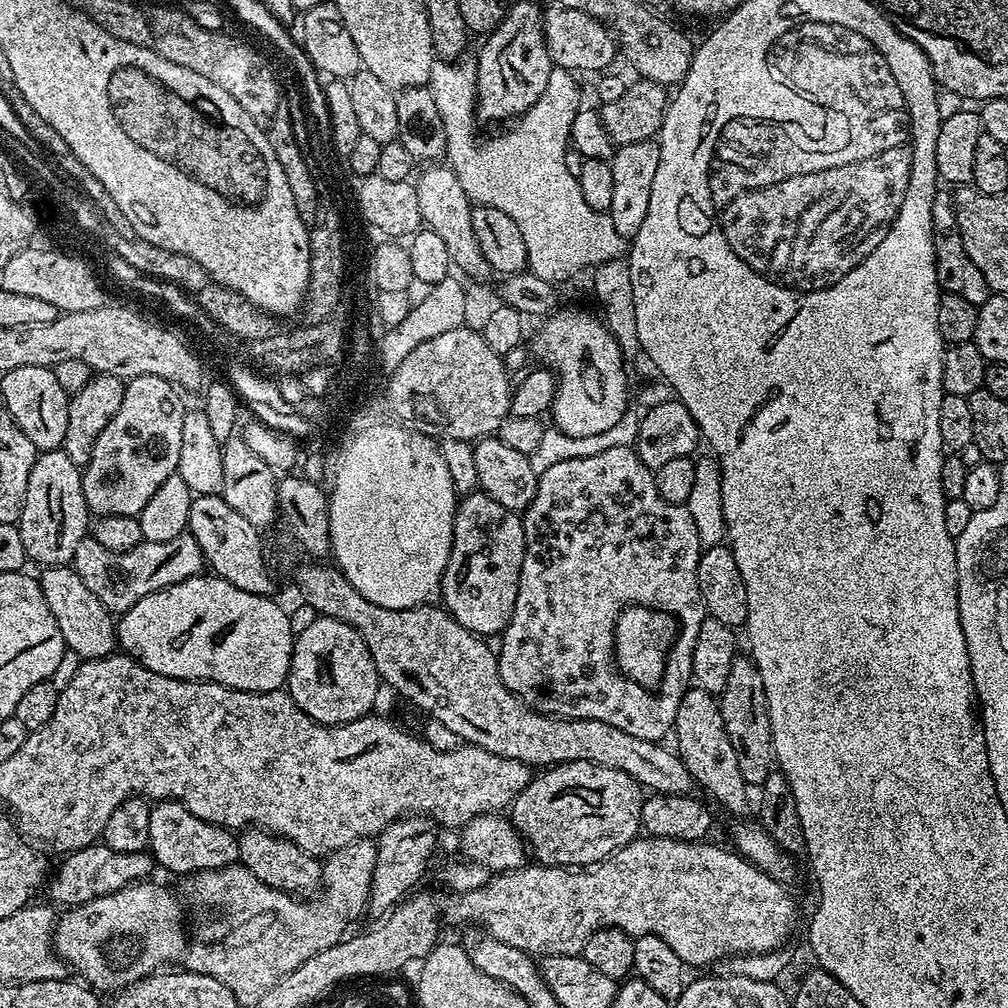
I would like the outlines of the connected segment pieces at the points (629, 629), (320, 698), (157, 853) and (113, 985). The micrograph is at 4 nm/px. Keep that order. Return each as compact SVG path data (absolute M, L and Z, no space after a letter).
M631 604L623 608L616 619L616 647L614 663L628 680L638 682L638 686L649 690L659 689L664 680L664 663L668 660L668 651L676 640L678 625L668 612L659 612L646 604Z
M317 615L295 633L286 691L297 706L320 724L349 724L369 715L382 681L366 642L346 622Z
M158 800L151 805L150 814L150 838L148 848L157 865L160 864L168 872L205 872L206 870L218 870L237 863L240 858L240 842L237 833L230 828L223 828L217 824L206 822L195 816L178 800Z
M137 882L114 894L69 907L54 925L56 955L97 993L115 994L183 957L190 943L186 924L184 928L185 905L170 889L152 883Z

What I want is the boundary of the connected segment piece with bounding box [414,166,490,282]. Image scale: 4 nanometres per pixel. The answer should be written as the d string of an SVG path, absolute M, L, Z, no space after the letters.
M443 166L425 167L424 173L415 177L416 193L418 194L418 206L422 209L424 224L434 230L434 234L442 237L442 242L446 242L446 250L450 250L450 258L457 269L461 268L468 276L473 276L473 281L484 282L490 276L490 269L482 250L478 246L478 238L474 236L474 222L472 221L473 203L469 200L466 190L462 190L462 182L458 182L455 172L451 167Z

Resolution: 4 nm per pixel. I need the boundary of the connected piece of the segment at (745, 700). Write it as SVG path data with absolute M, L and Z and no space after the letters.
M744 654L737 655L730 668L730 682L726 682L726 690L719 693L718 699L724 729L734 746L734 754L738 754L738 770L742 770L742 778L750 786L763 785L765 778L774 771L774 753L766 686L762 686L762 674L755 660Z

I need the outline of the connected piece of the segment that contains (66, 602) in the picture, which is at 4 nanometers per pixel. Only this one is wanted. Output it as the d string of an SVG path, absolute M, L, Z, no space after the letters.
M48 566L39 573L40 589L46 598L46 606L50 606L50 614L54 614L54 622L58 622L58 630L62 630L64 647L69 652L78 654L81 661L97 660L103 656L113 655L117 651L116 620L94 593L78 578L78 574L70 566Z

